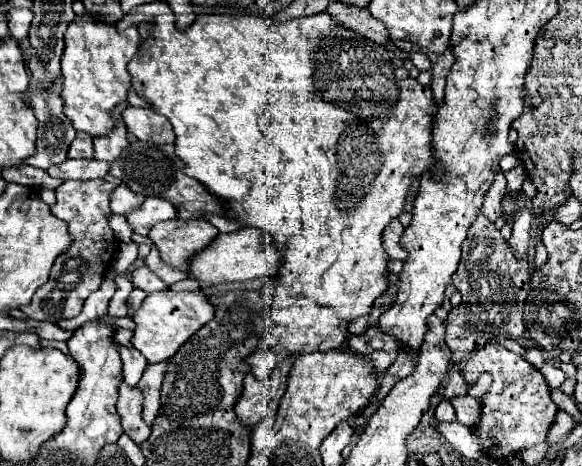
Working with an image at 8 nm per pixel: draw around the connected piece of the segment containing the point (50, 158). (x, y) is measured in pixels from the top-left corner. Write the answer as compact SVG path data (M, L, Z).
M35 92L26 101L40 124L36 134L36 154L26 158L24 164L48 170L48 166L56 166L66 160L68 146L72 144L76 130L62 110L64 102L60 94Z

